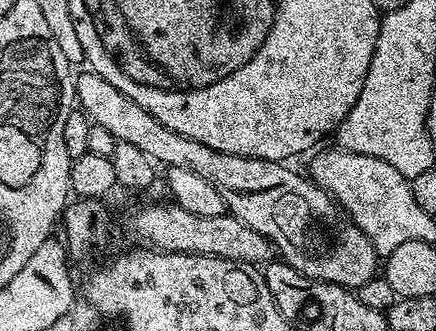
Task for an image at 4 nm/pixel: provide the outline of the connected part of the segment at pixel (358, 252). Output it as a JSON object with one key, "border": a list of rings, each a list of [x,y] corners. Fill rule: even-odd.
{"border":[[[86,70],[82,77],[79,75],[75,79],[74,90],[81,111],[85,112],[93,123],[104,126],[104,130],[108,130],[108,134],[112,134],[115,141],[132,142],[132,146],[144,150],[144,154],[148,154],[151,160],[159,165],[166,168],[187,168],[192,170],[192,174],[200,174],[200,178],[212,182],[212,186],[216,186],[216,194],[224,198],[229,215],[240,218],[240,222],[252,226],[252,230],[256,230],[258,234],[264,234],[274,245],[277,255],[284,263],[300,270],[300,274],[320,282],[332,282],[336,286],[344,286],[351,290],[357,290],[364,282],[375,279],[377,272],[374,271],[377,268],[379,271],[380,257],[372,246],[368,234],[364,234],[364,230],[360,230],[360,226],[354,224],[354,221],[338,207],[338,203],[323,188],[318,188],[313,180],[303,173],[302,177],[300,173],[286,168],[290,166],[276,160],[261,160],[251,156],[237,156],[212,150],[212,146],[204,146],[204,142],[196,142],[184,134],[176,134],[176,130],[168,130],[168,126],[152,118],[152,114],[148,114],[144,106],[136,106],[132,98],[120,94],[120,90],[112,86],[112,82],[100,78],[100,74],[92,70]]]}

